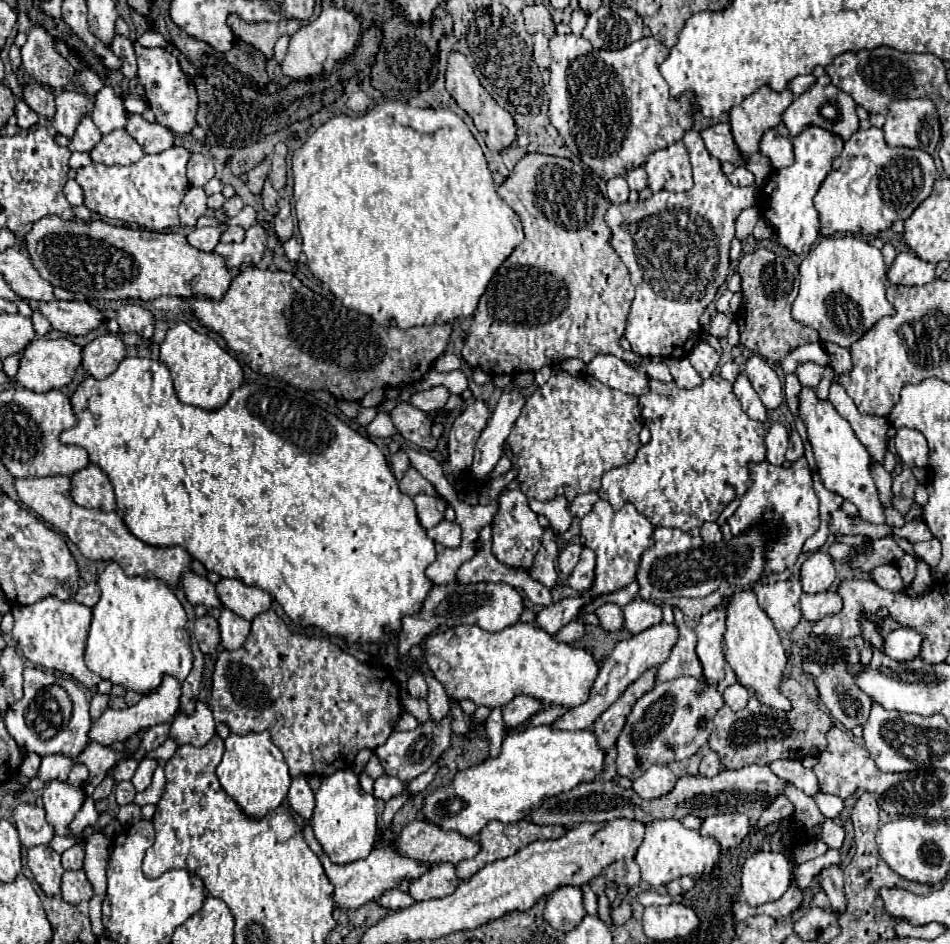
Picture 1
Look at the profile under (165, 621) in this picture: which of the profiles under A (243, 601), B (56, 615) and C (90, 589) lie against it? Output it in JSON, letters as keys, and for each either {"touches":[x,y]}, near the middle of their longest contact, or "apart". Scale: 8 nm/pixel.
{"A":"apart","B":{"touches":[85,648]},"C":{"touches":[100,593]}}

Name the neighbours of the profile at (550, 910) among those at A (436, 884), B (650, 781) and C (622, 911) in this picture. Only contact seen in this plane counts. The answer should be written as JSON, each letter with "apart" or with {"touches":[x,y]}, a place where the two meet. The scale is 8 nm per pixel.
{"A":"apart","B":"apart","C":"apart"}

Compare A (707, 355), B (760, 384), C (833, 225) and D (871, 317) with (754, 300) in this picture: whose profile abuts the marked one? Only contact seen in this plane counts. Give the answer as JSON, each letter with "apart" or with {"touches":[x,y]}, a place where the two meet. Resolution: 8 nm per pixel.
{"A":"apart","B":{"touches":[763,358]},"C":"apart","D":{"touches":[791,307]}}

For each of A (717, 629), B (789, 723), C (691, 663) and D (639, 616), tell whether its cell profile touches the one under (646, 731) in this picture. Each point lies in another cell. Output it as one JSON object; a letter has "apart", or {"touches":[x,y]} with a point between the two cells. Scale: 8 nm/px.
{"A":{"touches":[709,683]},"B":{"touches":[713,725]},"C":{"touches":[679,677]},"D":"apart"}

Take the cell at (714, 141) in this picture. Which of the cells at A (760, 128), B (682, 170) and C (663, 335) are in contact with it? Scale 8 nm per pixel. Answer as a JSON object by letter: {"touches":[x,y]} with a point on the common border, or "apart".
{"A":{"touches":[735,141]},"B":"apart","C":{"touches":[708,149]}}

